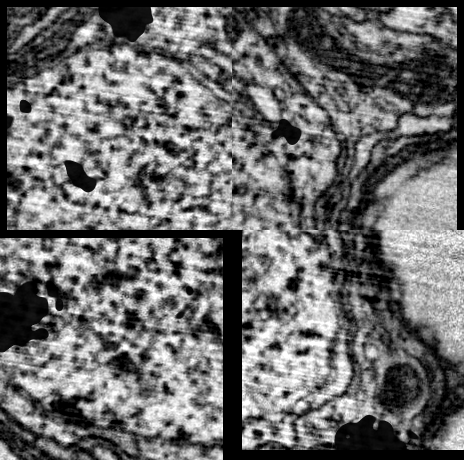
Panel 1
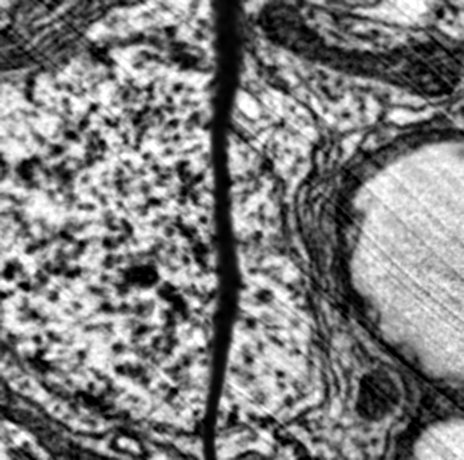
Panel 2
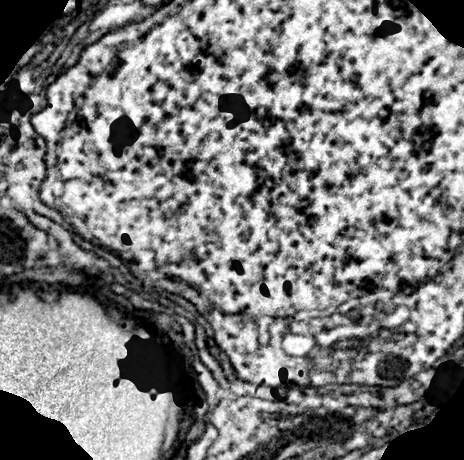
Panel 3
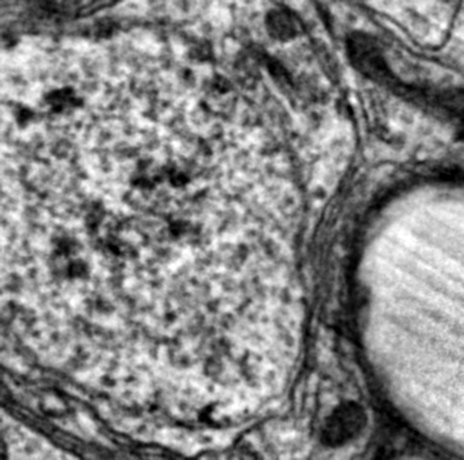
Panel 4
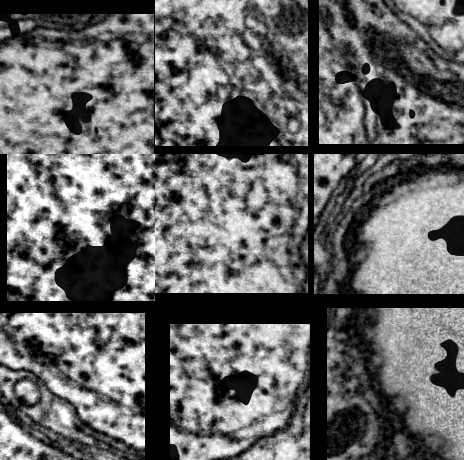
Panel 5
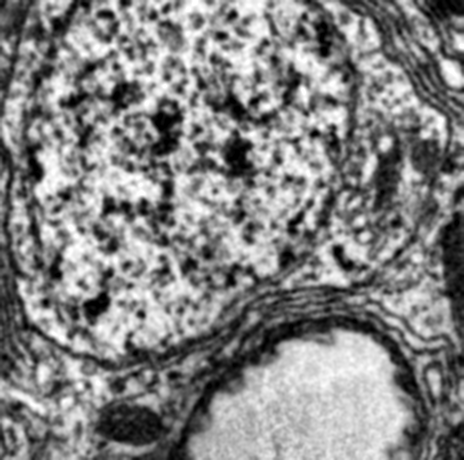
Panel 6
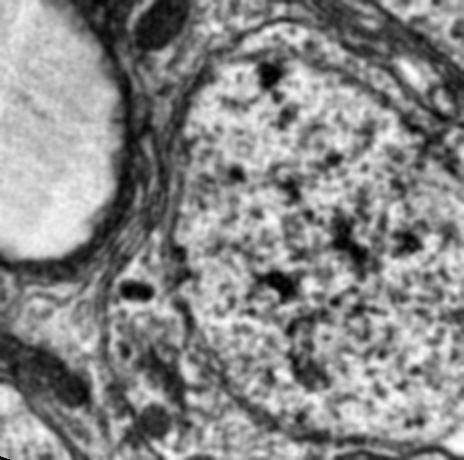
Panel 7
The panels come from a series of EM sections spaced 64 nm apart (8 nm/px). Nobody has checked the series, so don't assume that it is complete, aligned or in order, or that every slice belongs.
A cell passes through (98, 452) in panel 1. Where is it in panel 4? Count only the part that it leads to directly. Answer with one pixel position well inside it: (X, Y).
(53, 404)

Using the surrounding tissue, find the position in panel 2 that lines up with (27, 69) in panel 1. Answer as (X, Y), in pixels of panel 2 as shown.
(35, 62)

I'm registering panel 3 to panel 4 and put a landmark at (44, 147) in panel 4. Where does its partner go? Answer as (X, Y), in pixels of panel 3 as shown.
(391, 100)

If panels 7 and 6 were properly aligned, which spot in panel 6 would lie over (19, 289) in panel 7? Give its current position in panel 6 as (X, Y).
(420, 346)

